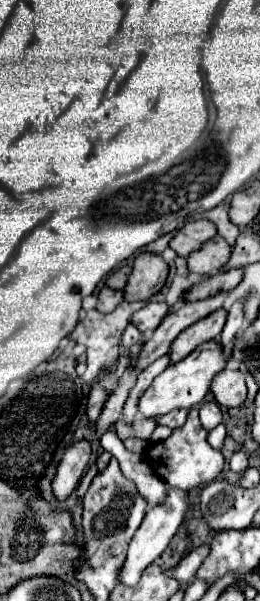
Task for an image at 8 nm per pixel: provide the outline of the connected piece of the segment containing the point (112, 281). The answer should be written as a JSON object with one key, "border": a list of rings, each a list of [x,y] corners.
{"border":[[[122,266],[118,270],[114,270],[108,278],[106,278],[106,286],[108,288],[116,288],[116,290],[122,290],[128,282],[128,276],[130,276],[130,266]]]}

